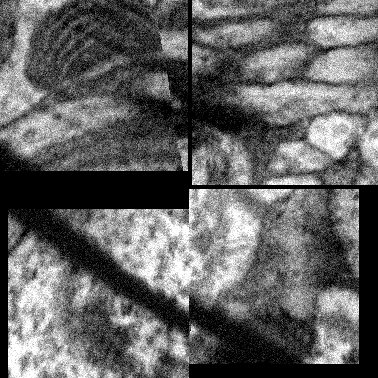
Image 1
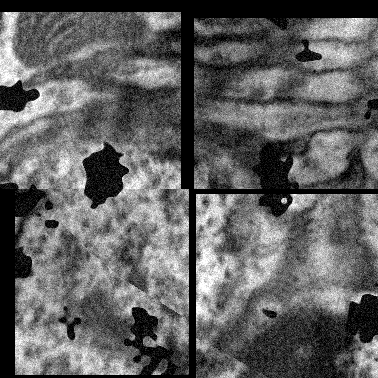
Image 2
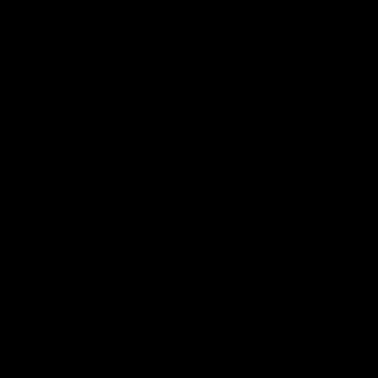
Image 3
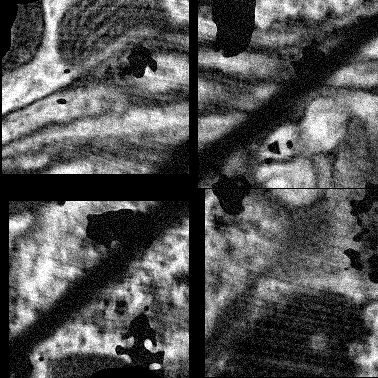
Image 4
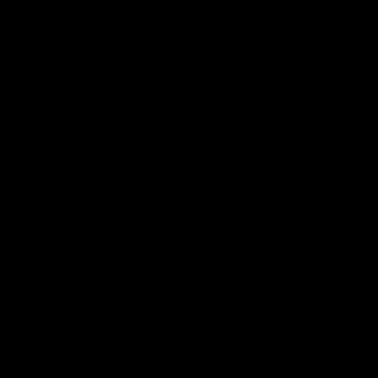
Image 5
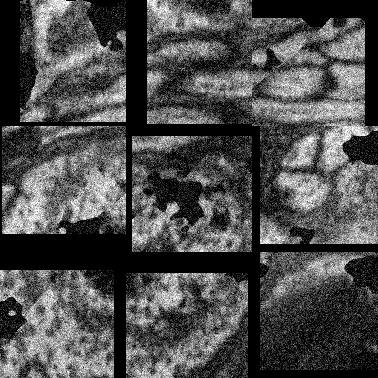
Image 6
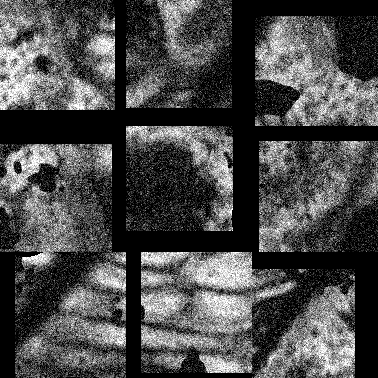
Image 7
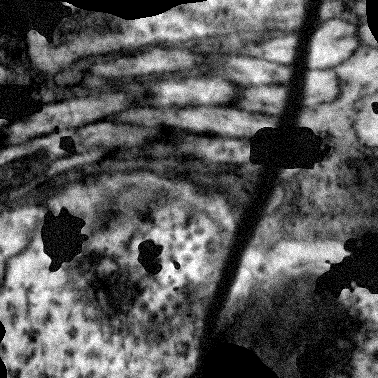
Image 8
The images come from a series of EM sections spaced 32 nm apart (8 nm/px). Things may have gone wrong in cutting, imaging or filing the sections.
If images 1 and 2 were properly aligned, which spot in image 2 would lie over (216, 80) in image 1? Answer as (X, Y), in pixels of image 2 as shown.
(215, 98)

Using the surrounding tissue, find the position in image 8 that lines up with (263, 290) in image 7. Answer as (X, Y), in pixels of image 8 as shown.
(11, 150)

